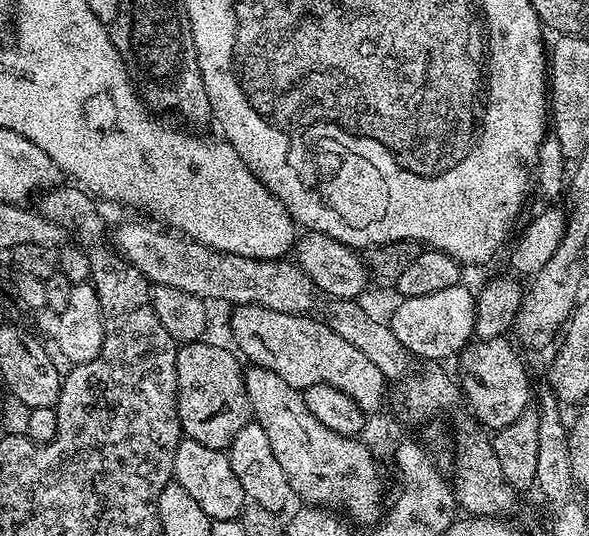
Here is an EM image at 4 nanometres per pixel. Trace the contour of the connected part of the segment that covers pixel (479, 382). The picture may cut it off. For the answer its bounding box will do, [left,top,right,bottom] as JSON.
[456,336,531,431]

